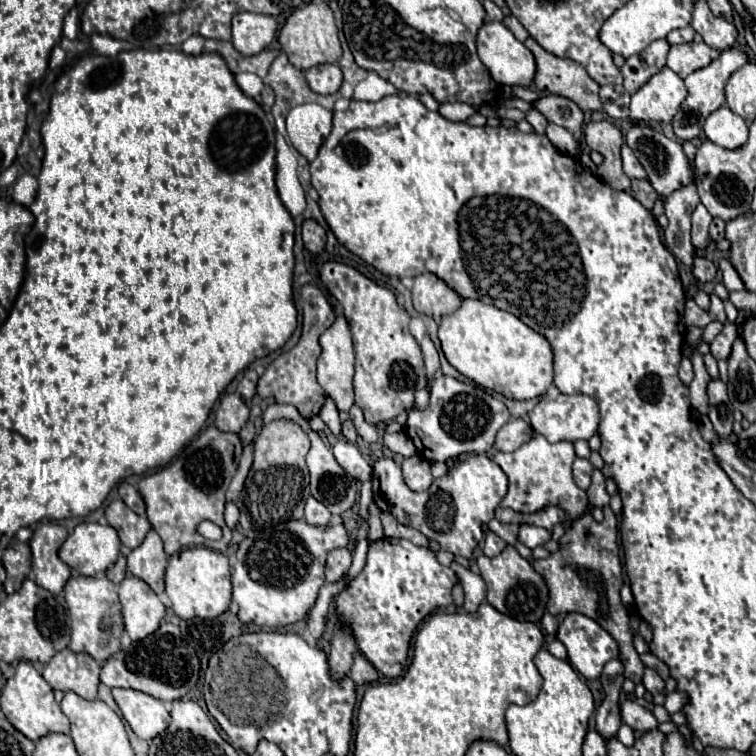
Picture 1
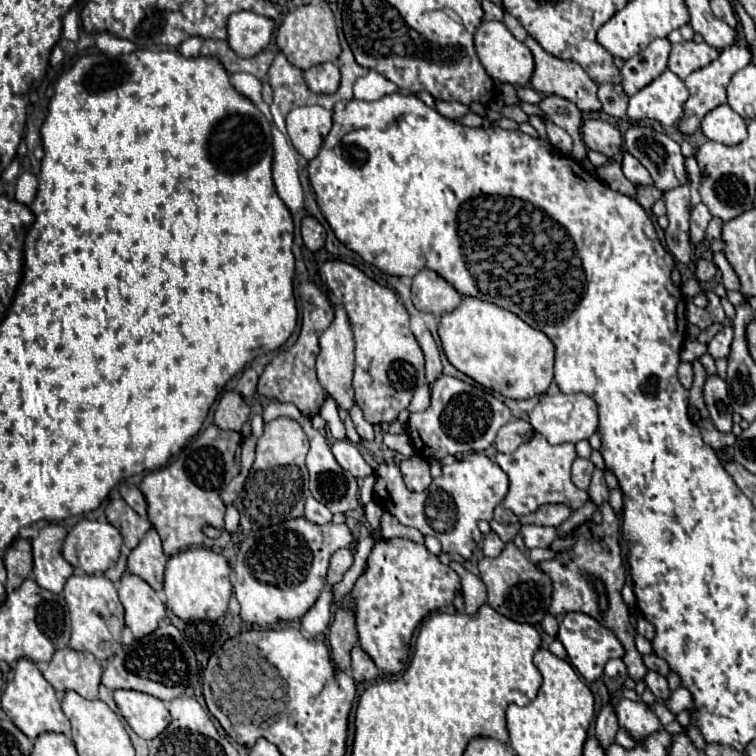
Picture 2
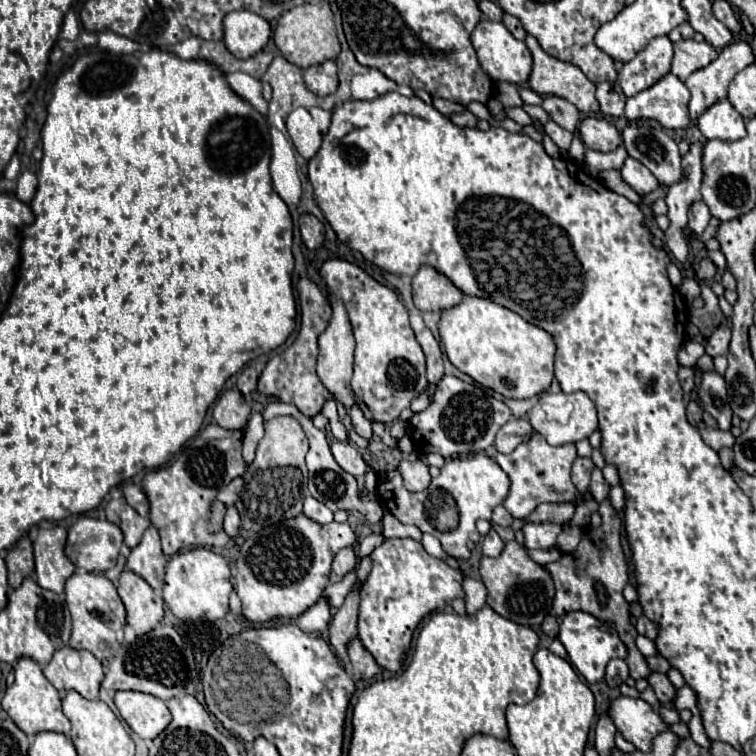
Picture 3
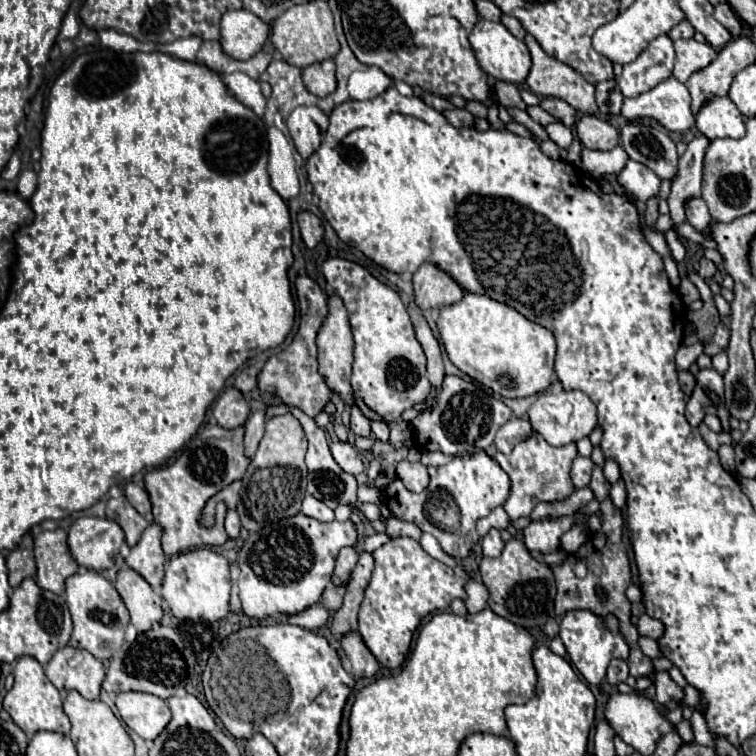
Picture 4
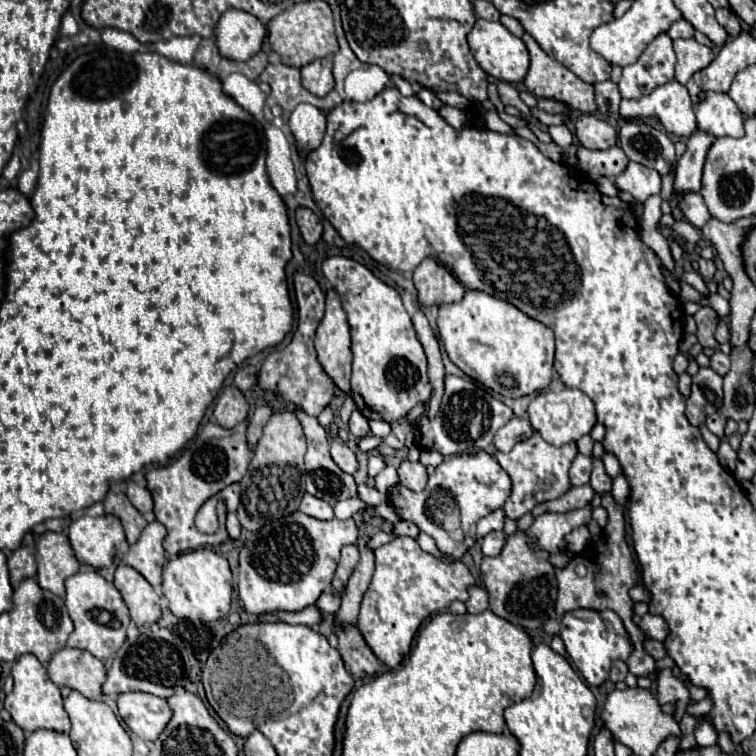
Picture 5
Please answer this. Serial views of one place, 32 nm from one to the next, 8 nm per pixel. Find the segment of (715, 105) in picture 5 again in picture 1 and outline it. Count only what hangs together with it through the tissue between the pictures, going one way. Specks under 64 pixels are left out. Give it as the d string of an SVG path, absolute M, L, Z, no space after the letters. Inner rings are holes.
M720 106L706 118L704 134L708 140L734 150L748 140L748 126L728 106Z

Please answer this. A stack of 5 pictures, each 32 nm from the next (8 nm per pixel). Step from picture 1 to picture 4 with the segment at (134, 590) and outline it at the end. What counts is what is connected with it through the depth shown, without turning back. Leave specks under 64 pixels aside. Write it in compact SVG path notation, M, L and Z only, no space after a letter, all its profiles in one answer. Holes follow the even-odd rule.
M122 566L116 574L114 586L120 592L130 612L130 622L136 626L138 632L146 632L152 628L152 624L160 622L162 598L138 572L134 572L128 566Z

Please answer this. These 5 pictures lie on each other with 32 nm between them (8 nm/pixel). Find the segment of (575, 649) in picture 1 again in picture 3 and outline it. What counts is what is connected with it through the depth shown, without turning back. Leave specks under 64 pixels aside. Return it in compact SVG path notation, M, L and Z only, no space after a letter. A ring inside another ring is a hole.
M568 612L560 624L560 634L558 638L562 640L568 656L570 656L570 662L574 664L574 668L590 682L600 682L604 678L604 670L606 670L606 664L612 660L612 658L626 658L628 656L628 650L624 646L624 642L620 640L618 632L614 626L606 624L606 622L600 622L598 618L594 618L592 614L588 612Z

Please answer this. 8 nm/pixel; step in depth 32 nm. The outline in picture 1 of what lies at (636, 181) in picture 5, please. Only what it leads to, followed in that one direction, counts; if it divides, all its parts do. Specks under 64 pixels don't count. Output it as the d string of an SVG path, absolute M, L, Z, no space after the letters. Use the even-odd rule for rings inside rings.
M626 144L622 146L622 162L624 162L624 174L626 174L630 180L634 180L634 178L638 178L638 180L648 180L646 170L642 168L642 164L638 162L638 158L634 156L634 152L632 152Z

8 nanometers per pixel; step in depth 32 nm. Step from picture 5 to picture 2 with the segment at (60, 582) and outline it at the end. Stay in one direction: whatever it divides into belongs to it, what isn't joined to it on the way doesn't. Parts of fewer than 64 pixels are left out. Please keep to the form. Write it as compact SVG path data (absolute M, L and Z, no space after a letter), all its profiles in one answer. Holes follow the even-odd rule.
M50 524L38 532L32 540L34 550L34 580L38 586L60 594L74 568L62 558L62 544L66 540L66 528Z

